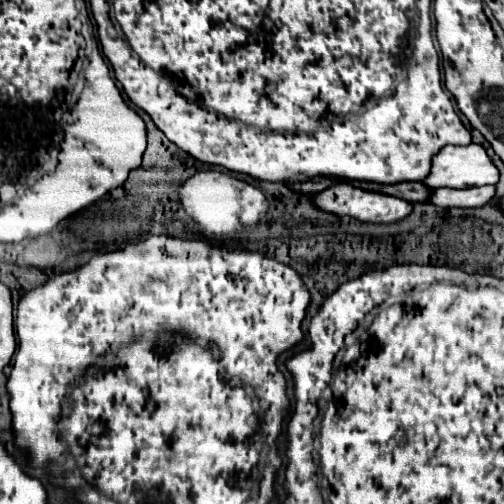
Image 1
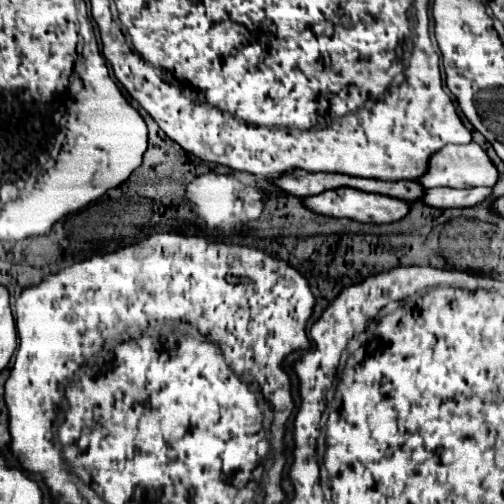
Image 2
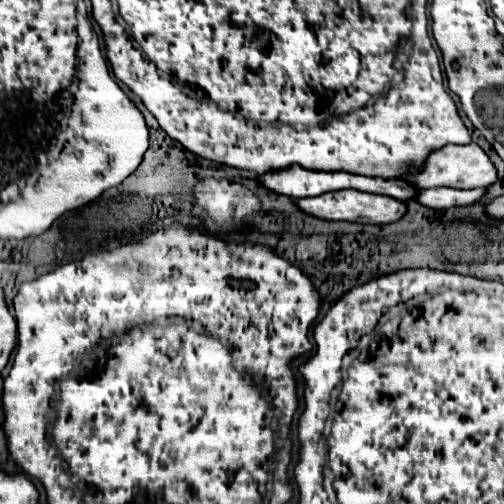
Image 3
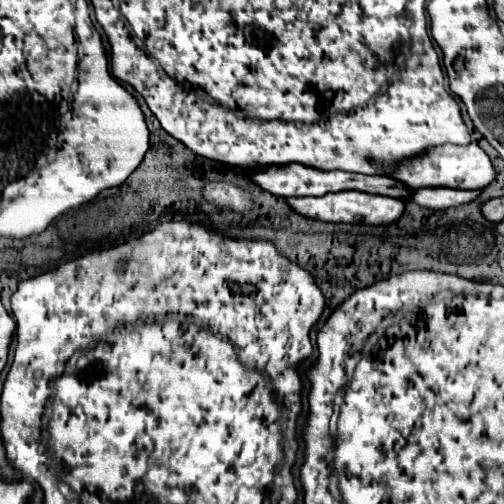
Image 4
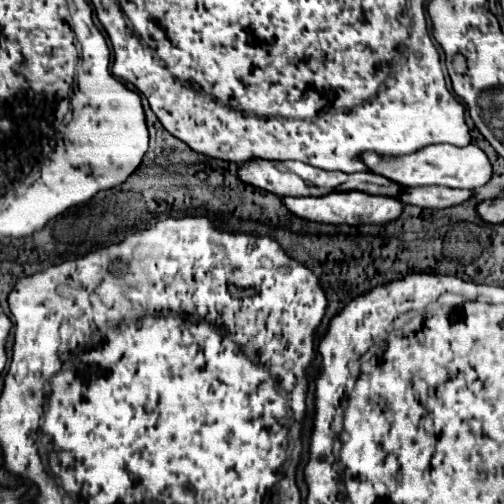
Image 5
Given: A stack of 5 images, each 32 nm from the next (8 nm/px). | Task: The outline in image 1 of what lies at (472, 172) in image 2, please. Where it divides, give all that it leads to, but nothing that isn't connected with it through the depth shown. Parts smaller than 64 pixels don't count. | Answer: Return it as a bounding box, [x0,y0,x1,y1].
[424,144,498,188]

